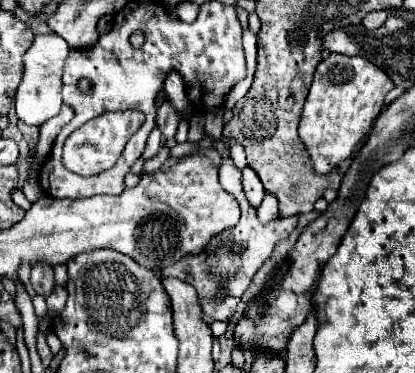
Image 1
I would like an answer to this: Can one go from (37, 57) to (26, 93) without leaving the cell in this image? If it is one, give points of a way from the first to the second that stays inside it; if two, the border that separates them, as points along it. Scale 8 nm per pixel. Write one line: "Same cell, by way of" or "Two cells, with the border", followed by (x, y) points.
Same cell, by way of (33, 65)

